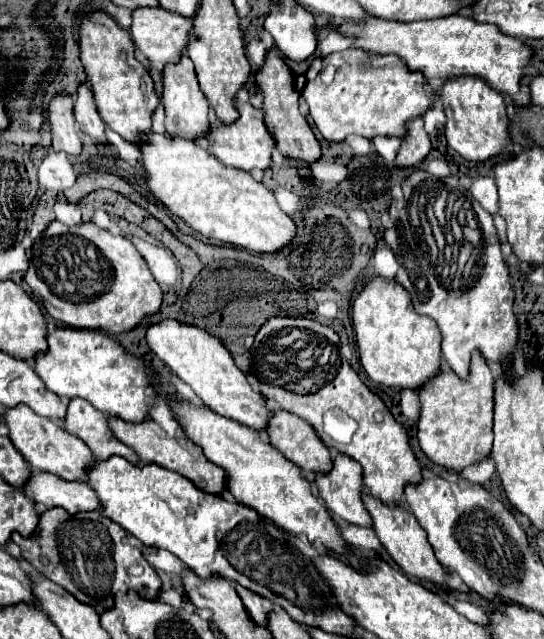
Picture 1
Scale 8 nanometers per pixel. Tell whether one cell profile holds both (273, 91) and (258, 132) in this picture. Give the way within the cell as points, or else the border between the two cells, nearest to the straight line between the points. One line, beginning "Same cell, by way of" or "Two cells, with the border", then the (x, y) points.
Two cells, with the border (263, 111), (265, 115), (266, 125), (270, 128), (272, 135), (275, 137), (276, 146)

